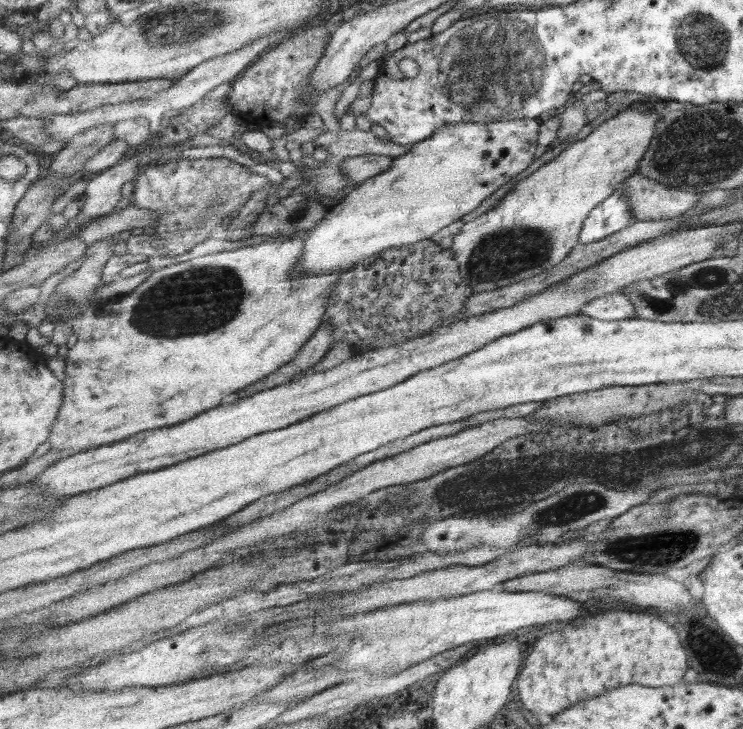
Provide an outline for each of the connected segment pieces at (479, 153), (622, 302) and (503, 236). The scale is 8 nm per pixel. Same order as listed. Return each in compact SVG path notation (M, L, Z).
M518 119L502 122L493 122L490 124L484 123L460 123L457 125L443 126L436 130L433 136L426 138L415 144L407 154L399 156L393 160L391 168L387 172L382 172L373 178L363 181L356 189L353 189L345 198L334 203L326 217L315 228L306 233L307 241L303 247L303 255L295 272L303 274L303 276L327 276L327 274L337 274L337 272L347 272L351 270L356 264L361 263L363 260L370 258L370 256L378 255L393 247L401 247L407 244L413 244L421 240L430 239L435 232L439 232L441 228L449 226L451 222L461 221L462 218L475 209L481 206L483 201L495 194L499 188L507 184L514 176L521 174L523 170L527 170L531 166L531 162L535 160L537 154L537 140L539 140L539 125L541 121L537 119Z
M623 291L591 300L579 314L589 315L608 321L623 320L637 316L635 303Z
M621 111L587 137L571 141L553 160L521 179L489 212L463 224L451 249L461 263L463 281L475 292L503 288L563 263L581 240L585 220L625 179L633 176L660 115Z

